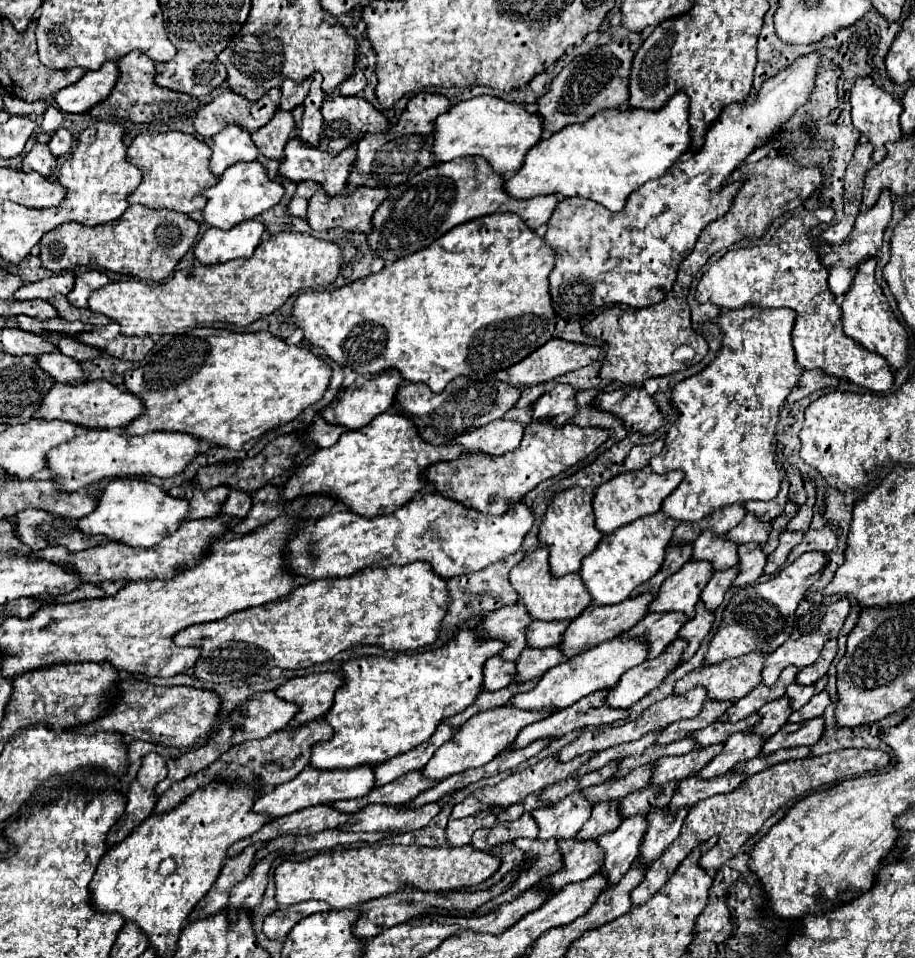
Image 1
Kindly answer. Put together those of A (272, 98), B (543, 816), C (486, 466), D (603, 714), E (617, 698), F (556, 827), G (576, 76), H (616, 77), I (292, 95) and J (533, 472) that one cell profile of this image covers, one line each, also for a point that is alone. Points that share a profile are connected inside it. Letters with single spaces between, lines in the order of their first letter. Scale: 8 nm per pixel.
A
B F
C J
D
E
G H
I

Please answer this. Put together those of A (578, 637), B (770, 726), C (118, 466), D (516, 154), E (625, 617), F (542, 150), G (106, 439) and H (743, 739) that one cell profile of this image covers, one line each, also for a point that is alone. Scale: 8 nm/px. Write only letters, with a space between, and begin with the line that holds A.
A E
B
C G
D
F
H

